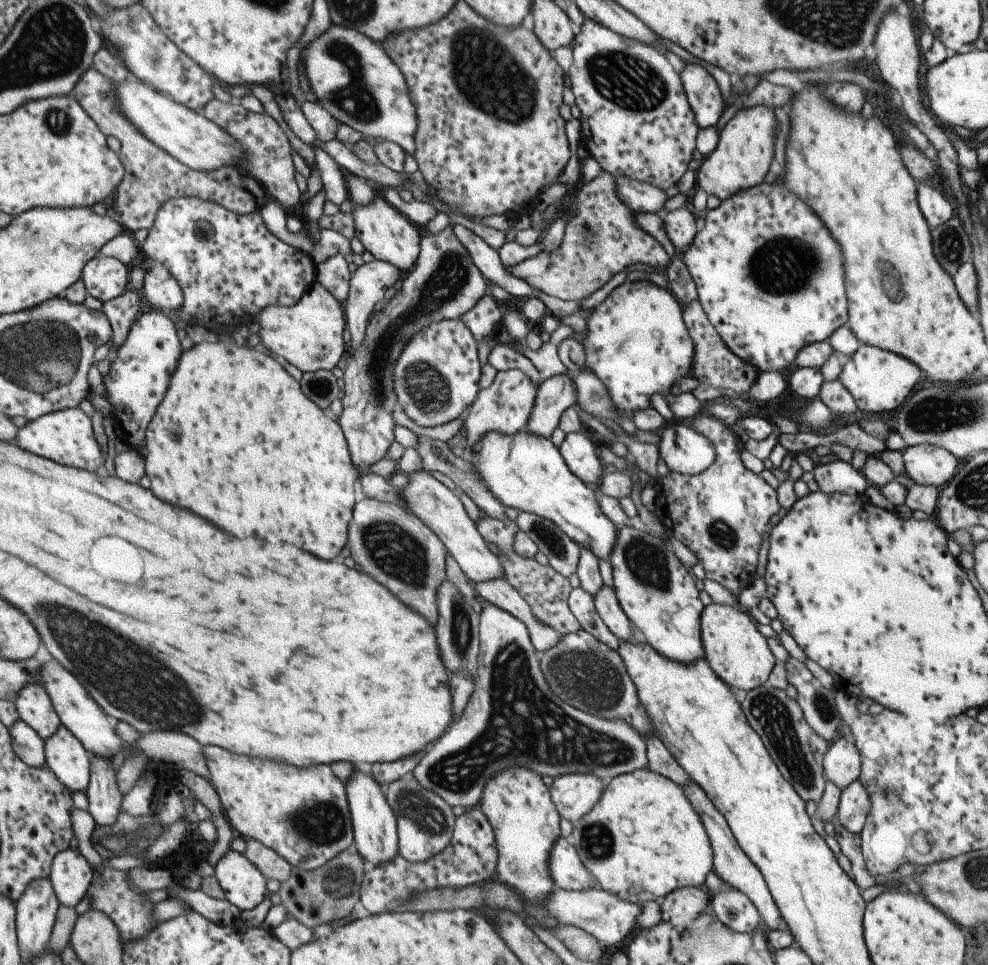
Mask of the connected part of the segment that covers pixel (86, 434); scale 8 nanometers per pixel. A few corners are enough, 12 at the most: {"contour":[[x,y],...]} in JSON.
{"contour":[[78,406],[44,414],[19,448],[95,471],[106,457]]}

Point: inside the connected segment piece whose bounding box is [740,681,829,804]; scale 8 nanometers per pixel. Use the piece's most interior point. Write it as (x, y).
(797, 752)

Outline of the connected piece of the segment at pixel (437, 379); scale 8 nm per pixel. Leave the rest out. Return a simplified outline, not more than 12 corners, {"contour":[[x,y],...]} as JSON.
{"contour":[[458,317],[426,324],[392,370],[417,426],[479,392],[477,341]]}

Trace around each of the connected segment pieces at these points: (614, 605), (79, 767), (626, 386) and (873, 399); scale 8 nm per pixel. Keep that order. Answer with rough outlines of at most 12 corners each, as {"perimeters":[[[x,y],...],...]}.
{"perimeters":[[[610,585],[593,596],[595,612],[619,641],[633,636]],[[59,724],[44,742],[44,762],[73,792],[84,792],[90,756]],[[617,288],[586,318],[585,367],[629,417],[690,376],[674,295]],[[860,343],[838,379],[858,412],[895,412],[920,368]]]}

